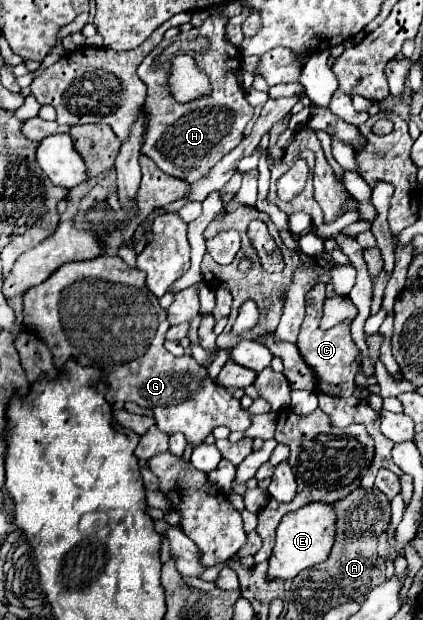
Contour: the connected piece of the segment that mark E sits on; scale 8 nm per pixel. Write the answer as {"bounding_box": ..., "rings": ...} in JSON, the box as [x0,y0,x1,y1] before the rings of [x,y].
{"bounding_box":[267,501,337,579],"rings":[[[317,501],[293,513],[287,513],[277,527],[277,541],[269,557],[267,575],[277,579],[293,579],[299,571],[325,561],[329,557],[331,547],[335,545],[335,527],[337,527],[337,513],[331,503]]]}

